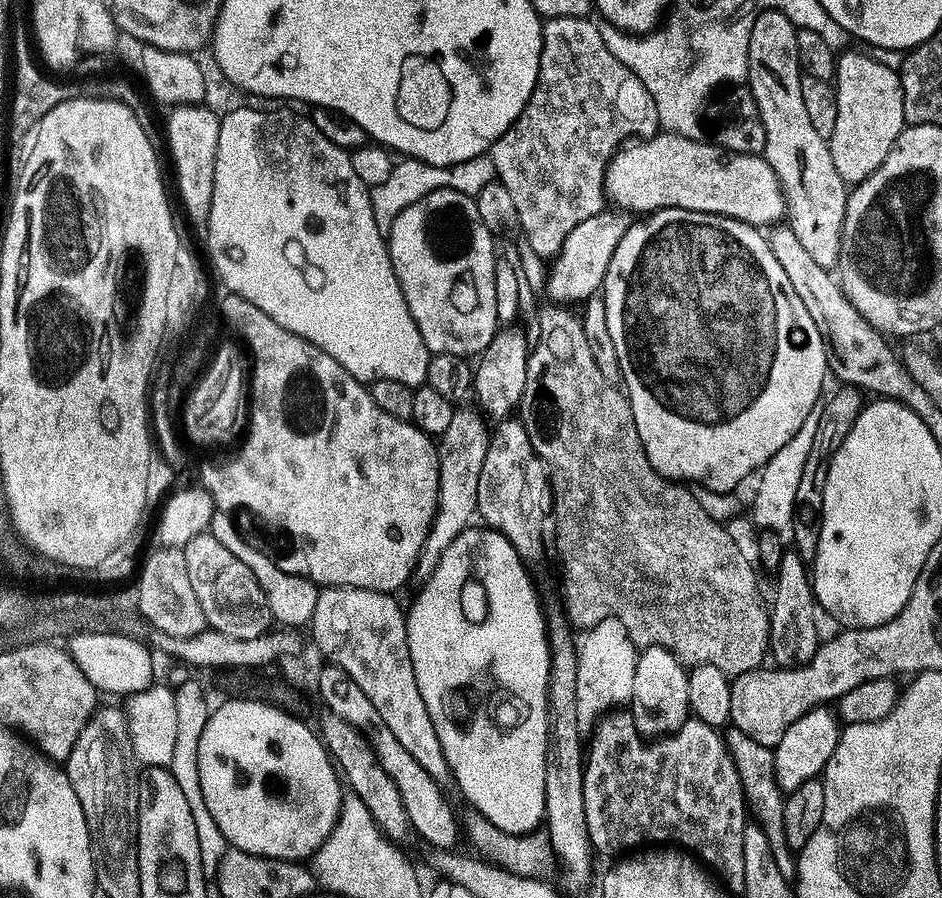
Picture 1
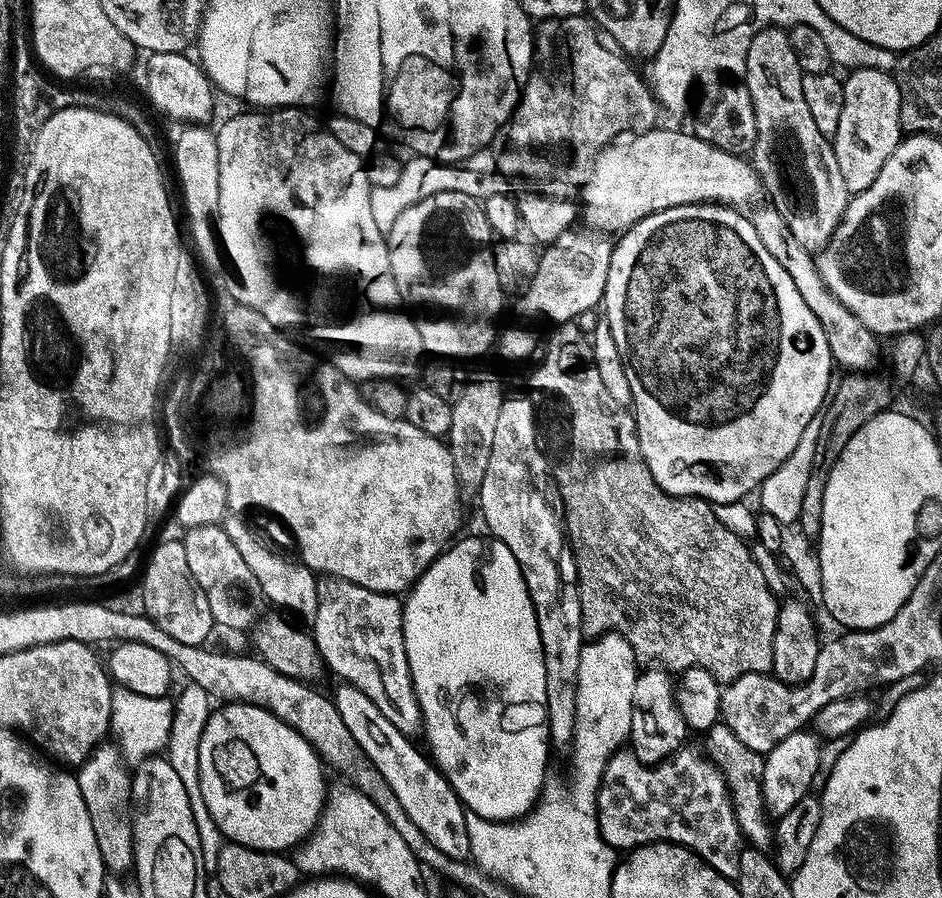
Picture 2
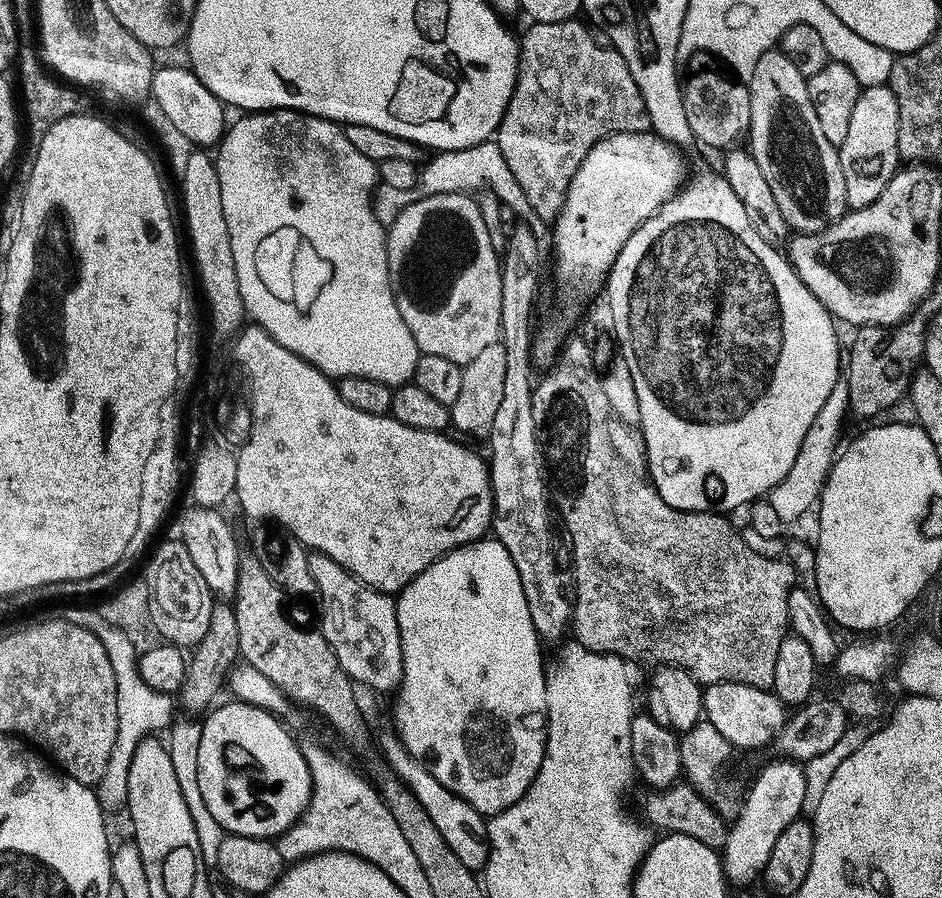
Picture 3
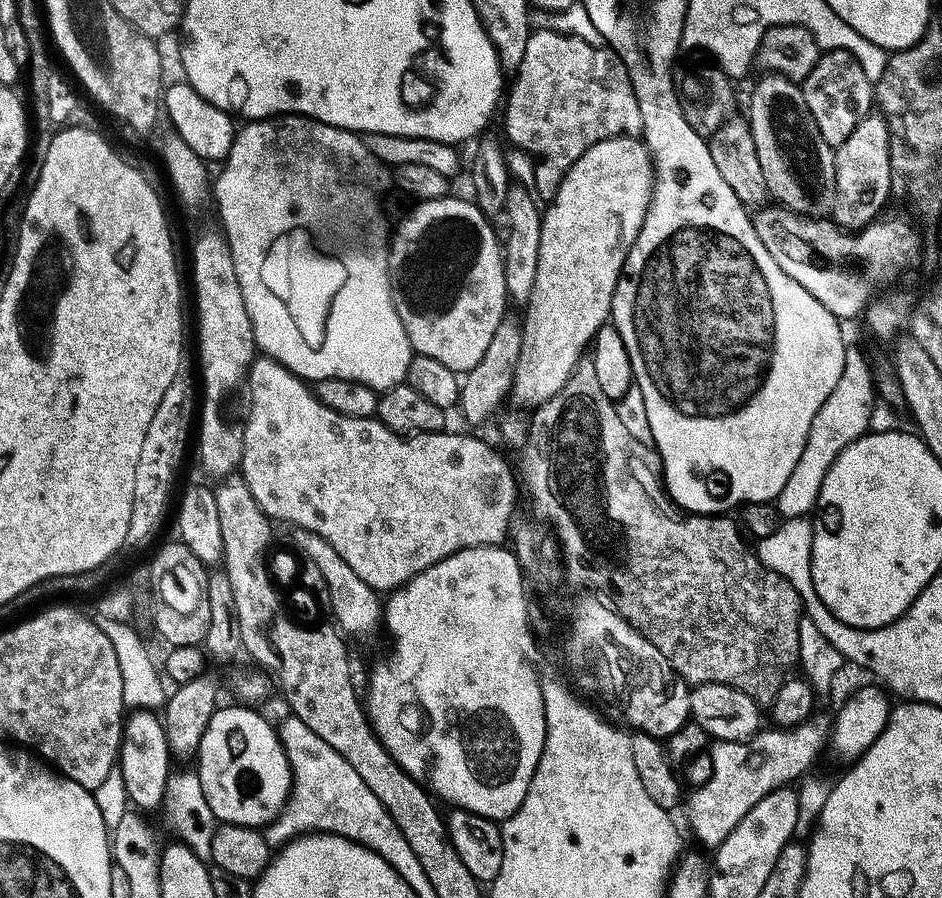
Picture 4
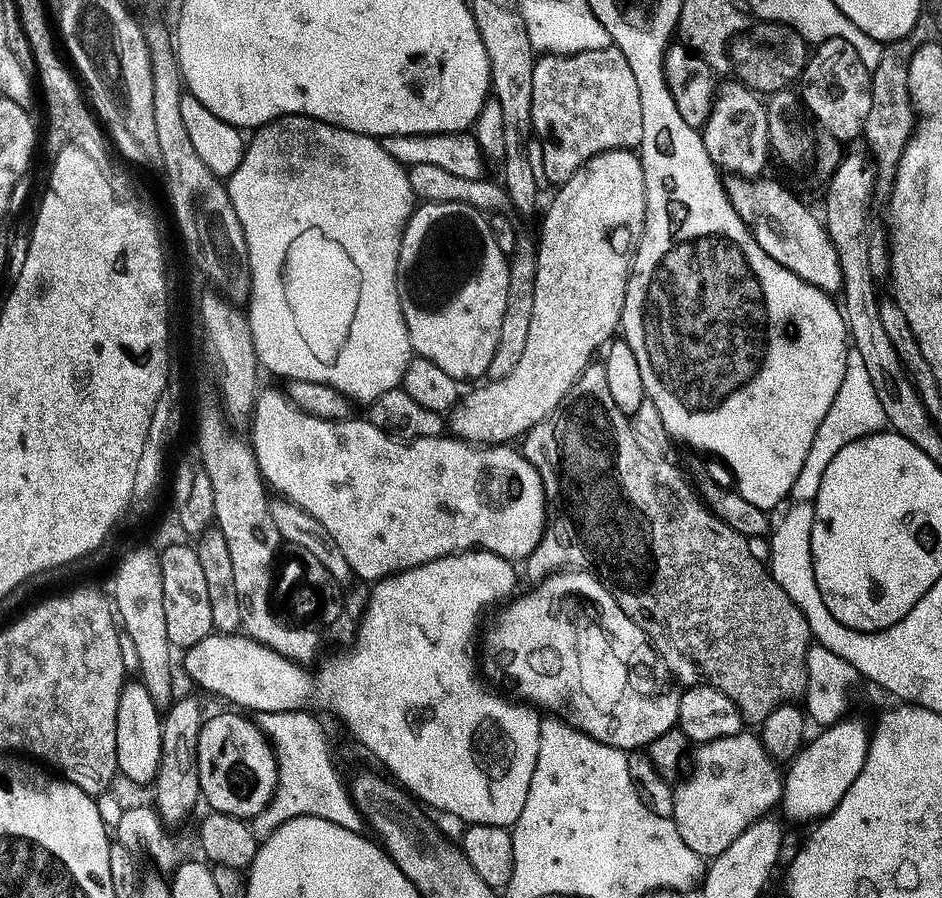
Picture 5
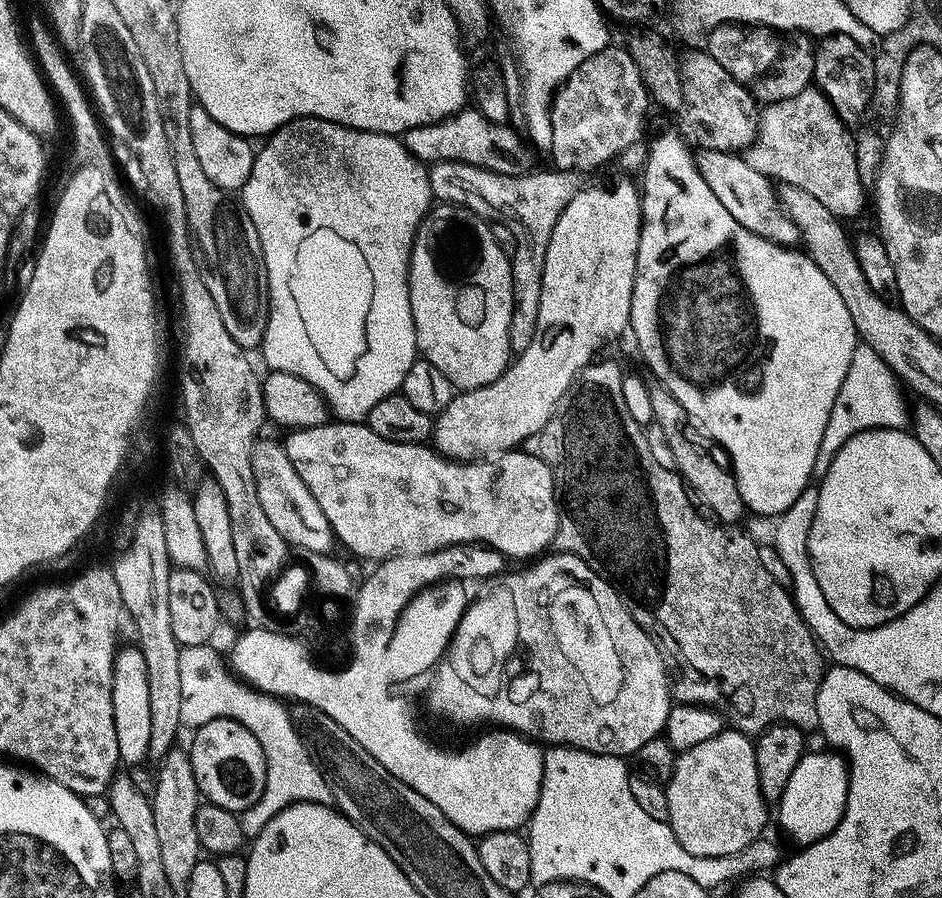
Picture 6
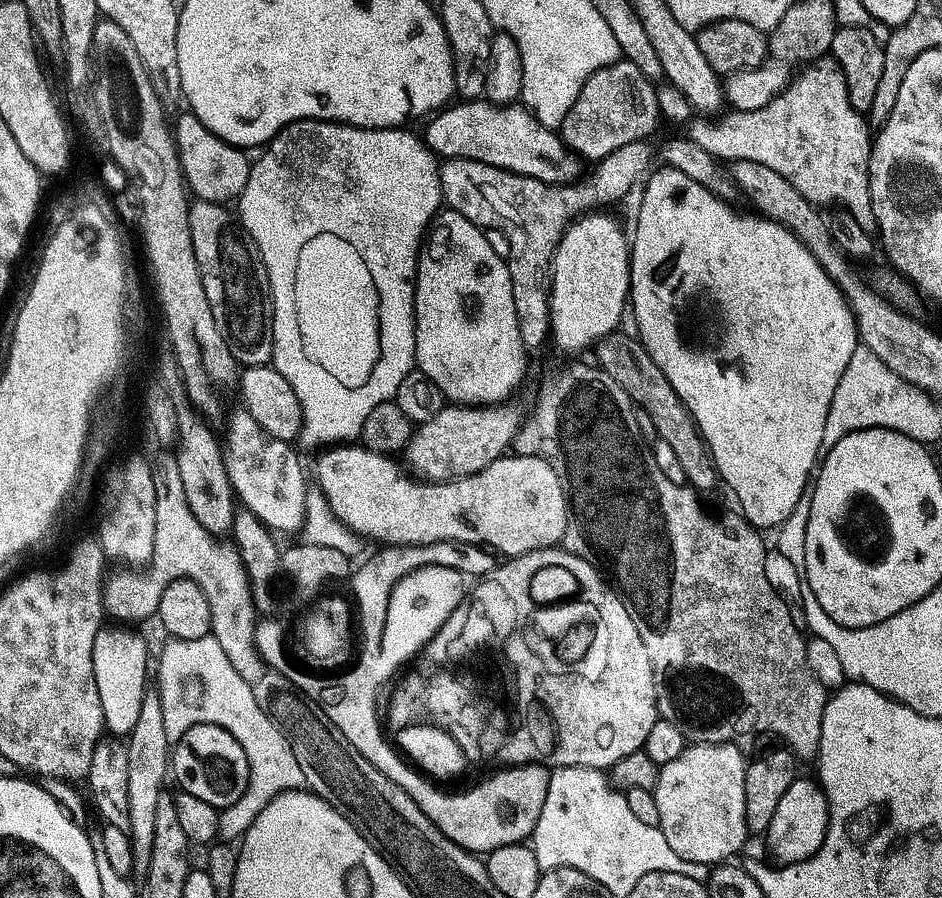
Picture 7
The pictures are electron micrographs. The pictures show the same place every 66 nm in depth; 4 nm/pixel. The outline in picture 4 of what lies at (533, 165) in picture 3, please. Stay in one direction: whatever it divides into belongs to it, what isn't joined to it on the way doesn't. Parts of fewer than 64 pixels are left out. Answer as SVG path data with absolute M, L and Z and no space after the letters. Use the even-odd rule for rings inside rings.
M533 31L526 46L526 58L506 98L506 112L508 108L508 136L513 146L536 159L535 195L551 202L568 172L591 148L615 136L637 135L638 113L634 86L615 52L577 36L543 31ZM579 80L580 92L572 88Z

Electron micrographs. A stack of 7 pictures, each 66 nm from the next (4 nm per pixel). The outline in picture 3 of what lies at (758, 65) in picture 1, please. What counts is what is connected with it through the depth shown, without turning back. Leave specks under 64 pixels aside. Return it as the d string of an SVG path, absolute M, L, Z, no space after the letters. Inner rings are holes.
M773 50L762 54L758 66L754 66L754 74L750 78L750 118L752 134L750 151L758 162L766 182L770 182L770 190L774 190L774 198L778 198L778 206L782 206L782 218L786 218L789 229L796 234L815 234L825 232L831 224L843 220L849 211L846 198L846 177L842 175L842 162L837 145L822 130L822 122L814 110L812 95L808 89L810 80L790 62L790 58L782 50Z

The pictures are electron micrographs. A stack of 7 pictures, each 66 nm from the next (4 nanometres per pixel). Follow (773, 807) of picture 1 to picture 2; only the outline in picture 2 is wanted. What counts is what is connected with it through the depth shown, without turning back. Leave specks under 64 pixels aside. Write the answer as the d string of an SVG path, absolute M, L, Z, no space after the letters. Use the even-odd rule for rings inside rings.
M722 722L714 725L707 732L706 740L708 740L708 748L706 747L708 759L719 768L724 781L732 791L732 804L736 807L740 831L757 849L767 849L774 840L774 824L764 802L765 757L761 753L750 750L750 746L746 746L746 742L741 742L738 734L734 734L734 730L730 730L730 726Z

